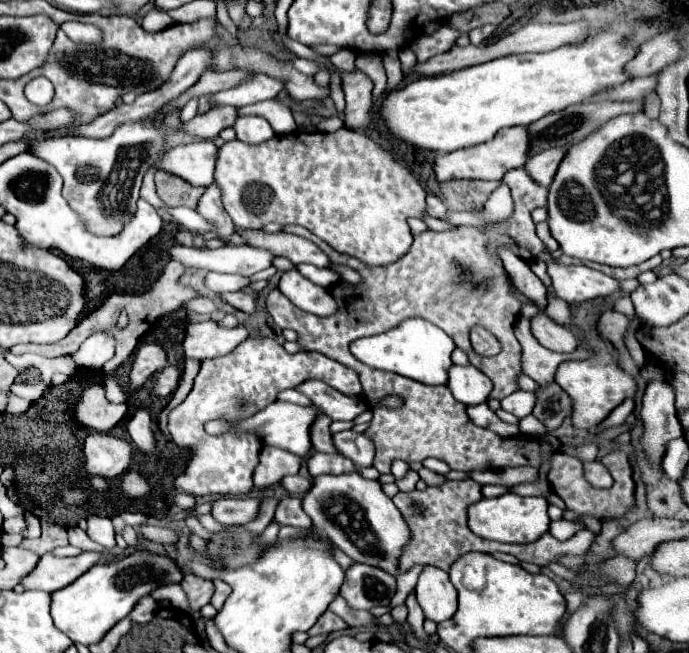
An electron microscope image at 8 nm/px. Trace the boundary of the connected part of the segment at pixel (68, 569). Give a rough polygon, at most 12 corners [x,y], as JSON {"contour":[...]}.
{"contour":[[47,553],[23,589],[53,593],[73,583],[99,553],[55,557]]}

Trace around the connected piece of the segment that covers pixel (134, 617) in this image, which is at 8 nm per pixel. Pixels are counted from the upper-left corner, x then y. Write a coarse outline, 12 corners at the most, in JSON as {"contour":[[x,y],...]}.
{"contour":[[145,595],[129,613],[135,623],[149,623],[157,603]]}

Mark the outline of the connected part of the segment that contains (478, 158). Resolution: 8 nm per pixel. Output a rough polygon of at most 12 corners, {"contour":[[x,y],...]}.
{"contour":[[527,127],[439,155],[433,171],[449,179],[503,179],[529,159]]}

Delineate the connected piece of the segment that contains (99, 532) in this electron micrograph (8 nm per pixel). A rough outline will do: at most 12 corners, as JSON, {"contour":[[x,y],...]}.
{"contour":[[87,517],[87,535],[103,547],[115,547],[113,523]]}

